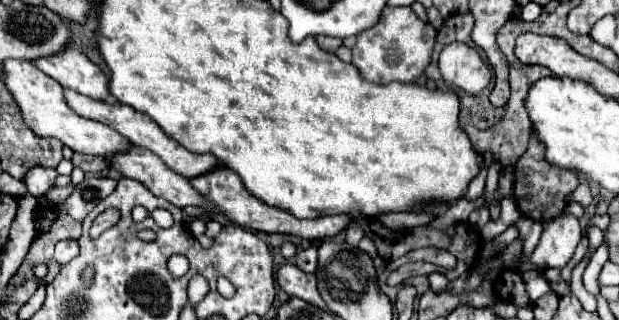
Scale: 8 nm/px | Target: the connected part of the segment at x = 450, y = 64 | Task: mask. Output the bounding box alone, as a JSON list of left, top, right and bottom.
[437,43,491,95]

